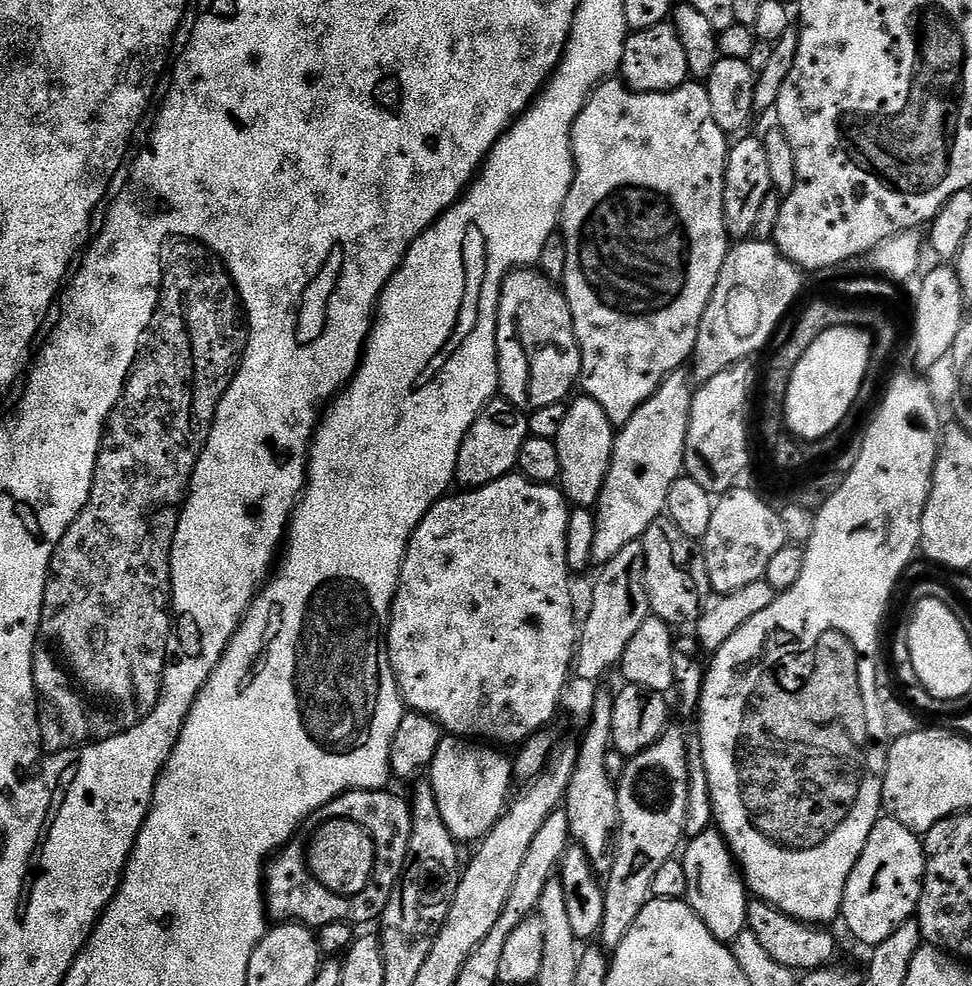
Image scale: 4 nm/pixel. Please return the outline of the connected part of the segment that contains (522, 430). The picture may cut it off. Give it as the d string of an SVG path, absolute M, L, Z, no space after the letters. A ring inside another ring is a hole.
M493 399L492 403L480 413L474 426L466 434L458 450L455 483L461 489L481 488L503 476L513 475L517 471L522 446L529 438L528 416L521 409L505 402Z

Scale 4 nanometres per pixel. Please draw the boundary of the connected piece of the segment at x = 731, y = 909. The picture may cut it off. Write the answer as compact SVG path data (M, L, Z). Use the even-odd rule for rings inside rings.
M719 830L703 832L698 834L698 838L688 840L683 852L682 859L686 866L686 886L688 887L688 895L686 897L688 907L694 910L694 914L704 923L706 930L710 930L710 934L714 934L714 938L725 942L736 940L738 934L745 932L748 927L750 893L748 885L744 883L744 877L737 865L736 857L732 855L732 851L730 851L728 844L724 841L724 836Z

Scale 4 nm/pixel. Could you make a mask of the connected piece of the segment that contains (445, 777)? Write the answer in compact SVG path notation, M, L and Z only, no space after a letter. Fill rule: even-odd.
M448 734L441 739L434 754L430 769L434 798L438 798L438 810L442 810L442 818L458 842L483 840L484 835L500 821L510 803L514 764L509 757L507 760L495 750L500 751L492 746L477 746L467 739Z

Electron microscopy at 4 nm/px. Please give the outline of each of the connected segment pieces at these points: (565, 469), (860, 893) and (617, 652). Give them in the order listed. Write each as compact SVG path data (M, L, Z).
M583 394L577 396L576 401L573 399L568 404L566 419L562 421L555 438L560 463L558 487L569 505L592 508L600 499L606 474L612 465L612 447L616 441L616 432L610 418L606 418L606 410L602 410L598 402Z
M889 815L878 821L846 882L840 911L849 934L867 946L875 946L913 919L924 885L925 863L924 841L917 833Z
M640 540L630 542L610 562L599 569L600 577L592 588L592 605L588 617L583 617L582 631L579 633L574 653L574 672L584 680L600 680L608 671L620 663L626 654L630 638L646 622L650 615L646 594L646 550Z

